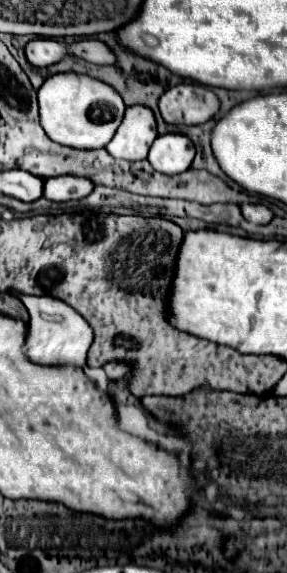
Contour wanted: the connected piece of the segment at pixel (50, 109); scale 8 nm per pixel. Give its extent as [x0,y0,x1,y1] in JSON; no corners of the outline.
[37,73,125,149]

